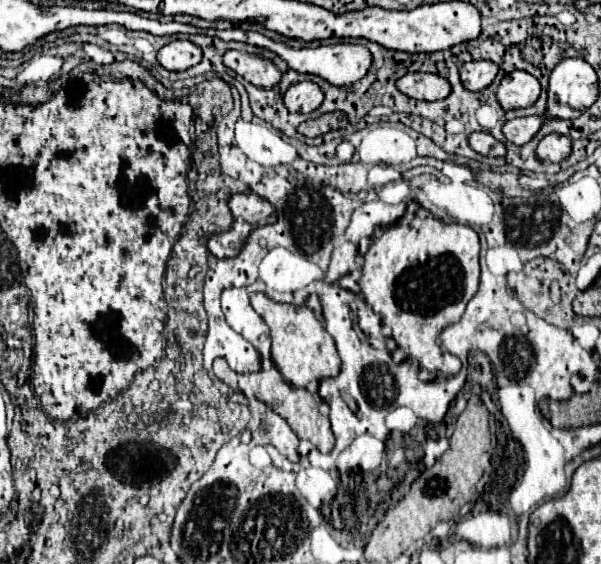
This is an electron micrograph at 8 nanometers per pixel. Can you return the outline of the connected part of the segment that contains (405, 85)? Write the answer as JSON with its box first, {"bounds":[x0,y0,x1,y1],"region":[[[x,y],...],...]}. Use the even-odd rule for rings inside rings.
{"bounds":[396,73,450,101],"region":[[[408,73],[396,81],[396,87],[416,101],[438,101],[450,95],[450,83],[434,73]]]}

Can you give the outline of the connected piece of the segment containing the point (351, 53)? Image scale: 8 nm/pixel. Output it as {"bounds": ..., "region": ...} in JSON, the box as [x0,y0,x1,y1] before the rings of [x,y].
{"bounds":[246,31,372,85],"region":[[[246,31],[246,43],[252,43],[252,45],[258,45],[258,47],[266,47],[270,51],[274,51],[276,55],[280,55],[288,67],[292,67],[294,71],[298,73],[310,73],[310,75],[318,75],[322,79],[326,79],[330,85],[352,85],[356,81],[360,81],[370,65],[372,65],[372,55],[370,51],[364,47],[364,45],[354,45],[354,43],[338,43],[338,45],[320,45],[320,47],[314,47],[314,49],[292,49],[288,47],[286,43],[280,43],[280,41],[272,41],[260,33],[254,33],[254,31]]]}

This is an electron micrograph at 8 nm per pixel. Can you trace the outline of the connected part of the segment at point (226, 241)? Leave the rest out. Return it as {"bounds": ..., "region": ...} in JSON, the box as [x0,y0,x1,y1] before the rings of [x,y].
{"bounds":[208,229,252,259],"region":[[[230,229],[226,235],[212,235],[212,237],[208,239],[208,251],[210,251],[212,255],[216,255],[218,259],[234,257],[238,251],[232,251],[232,249],[230,249],[230,241],[234,241],[234,239],[238,239],[238,237],[244,241],[250,231],[252,231],[252,229]]]}

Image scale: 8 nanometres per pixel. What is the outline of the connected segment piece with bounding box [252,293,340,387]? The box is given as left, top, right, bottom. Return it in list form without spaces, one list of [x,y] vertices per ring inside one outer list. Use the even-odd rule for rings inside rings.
[[[264,293],[254,295],[252,307],[270,327],[272,361],[276,363],[284,379],[288,379],[288,383],[292,383],[294,387],[306,387],[312,379],[320,381],[320,379],[338,375],[340,357],[336,351],[336,343],[312,309],[308,309],[306,305],[278,303],[278,301],[272,301]]]

